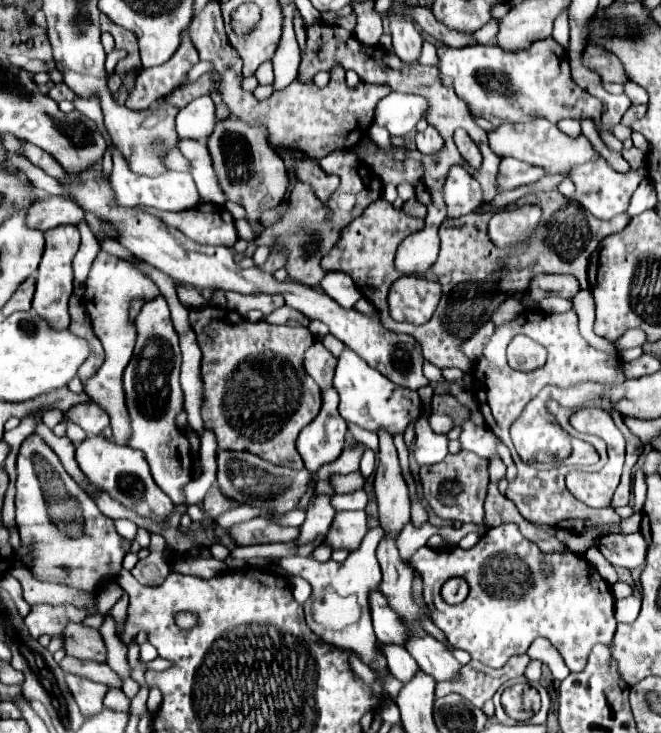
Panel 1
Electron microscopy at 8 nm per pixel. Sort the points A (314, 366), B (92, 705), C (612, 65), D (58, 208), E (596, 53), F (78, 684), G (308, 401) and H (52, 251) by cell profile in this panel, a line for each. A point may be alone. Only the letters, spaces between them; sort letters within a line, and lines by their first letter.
A
B F
C E
D
G
H

